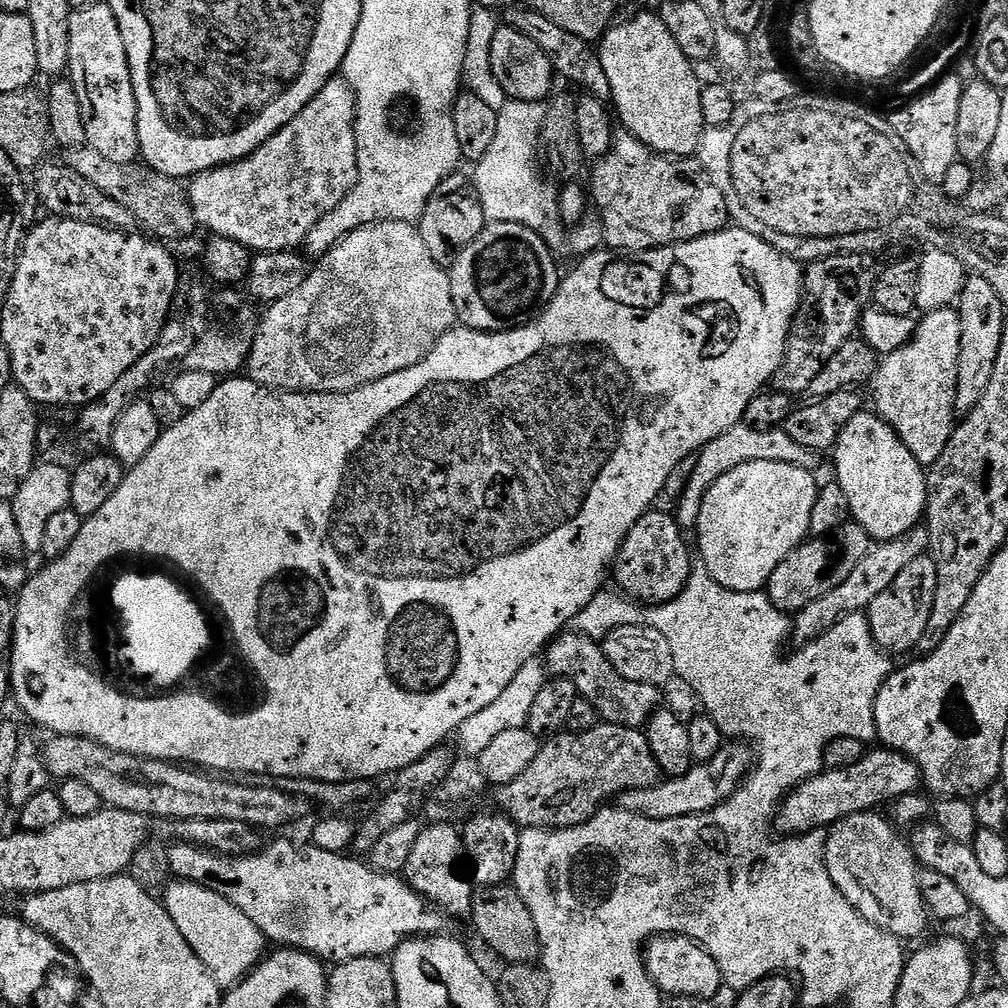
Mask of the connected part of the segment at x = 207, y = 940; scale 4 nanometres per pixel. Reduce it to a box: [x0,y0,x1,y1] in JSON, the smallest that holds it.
[162,879,266,990]

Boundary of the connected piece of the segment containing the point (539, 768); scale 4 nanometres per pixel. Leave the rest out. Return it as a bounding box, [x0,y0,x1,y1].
[499,722,661,828]

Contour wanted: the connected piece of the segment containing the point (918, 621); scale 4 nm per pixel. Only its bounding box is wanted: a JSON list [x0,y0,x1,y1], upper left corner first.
[866,554,937,654]

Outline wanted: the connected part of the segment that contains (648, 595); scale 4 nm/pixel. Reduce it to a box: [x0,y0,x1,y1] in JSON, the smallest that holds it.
[614,511,694,606]

